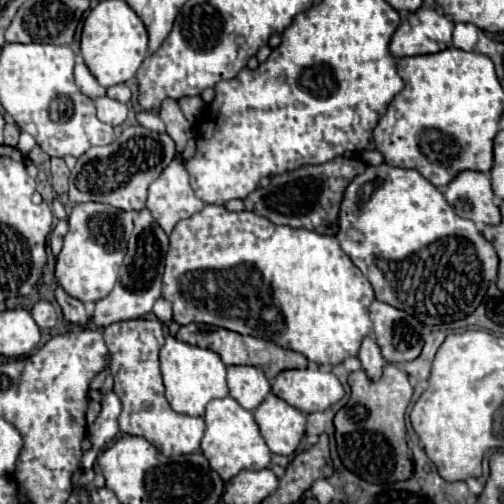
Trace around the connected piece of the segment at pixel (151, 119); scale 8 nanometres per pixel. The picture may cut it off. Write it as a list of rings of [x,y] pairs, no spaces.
[[[139,113],[137,121],[139,121],[139,125],[143,125],[151,131],[157,131],[157,133],[165,131],[165,123],[161,121],[161,117],[157,113]]]

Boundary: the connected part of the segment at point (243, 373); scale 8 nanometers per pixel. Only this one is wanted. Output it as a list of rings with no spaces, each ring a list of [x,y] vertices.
[[[227,367],[227,387],[229,395],[249,411],[257,409],[271,391],[265,373],[255,367]]]

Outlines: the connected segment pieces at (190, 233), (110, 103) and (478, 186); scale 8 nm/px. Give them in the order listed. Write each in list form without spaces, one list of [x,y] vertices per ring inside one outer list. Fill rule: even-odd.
[[[205,205],[199,213],[195,213],[189,219],[183,219],[175,225],[173,233],[169,235],[171,239],[171,247],[165,259],[165,273],[163,273],[163,297],[167,301],[173,303],[173,319],[179,325],[187,325],[187,323],[207,323],[207,325],[217,325],[241,335],[253,335],[265,341],[273,341],[283,349],[291,349],[297,351],[301,355],[305,355],[309,361],[317,363],[317,365],[339,365],[343,359],[347,357],[355,357],[359,353],[361,347],[361,339],[365,335],[371,333],[373,325],[369,319],[369,305],[375,301],[371,283],[367,281],[367,277],[359,271],[359,267],[349,259],[349,255],[341,249],[337,237],[329,237],[329,235],[321,235],[315,231],[307,231],[307,229],[293,229],[293,227],[285,227],[285,225],[275,225],[271,221],[267,221],[261,215],[249,213],[249,211],[241,211],[241,213],[231,213],[221,205]]]
[[[103,95],[103,97],[97,97],[95,99],[95,107],[97,107],[97,117],[103,121],[103,123],[109,123],[113,127],[121,125],[125,119],[127,119],[127,105]]]
[[[463,171],[447,187],[447,203],[453,211],[469,221],[499,225],[501,213],[493,203],[491,179],[481,171]]]

